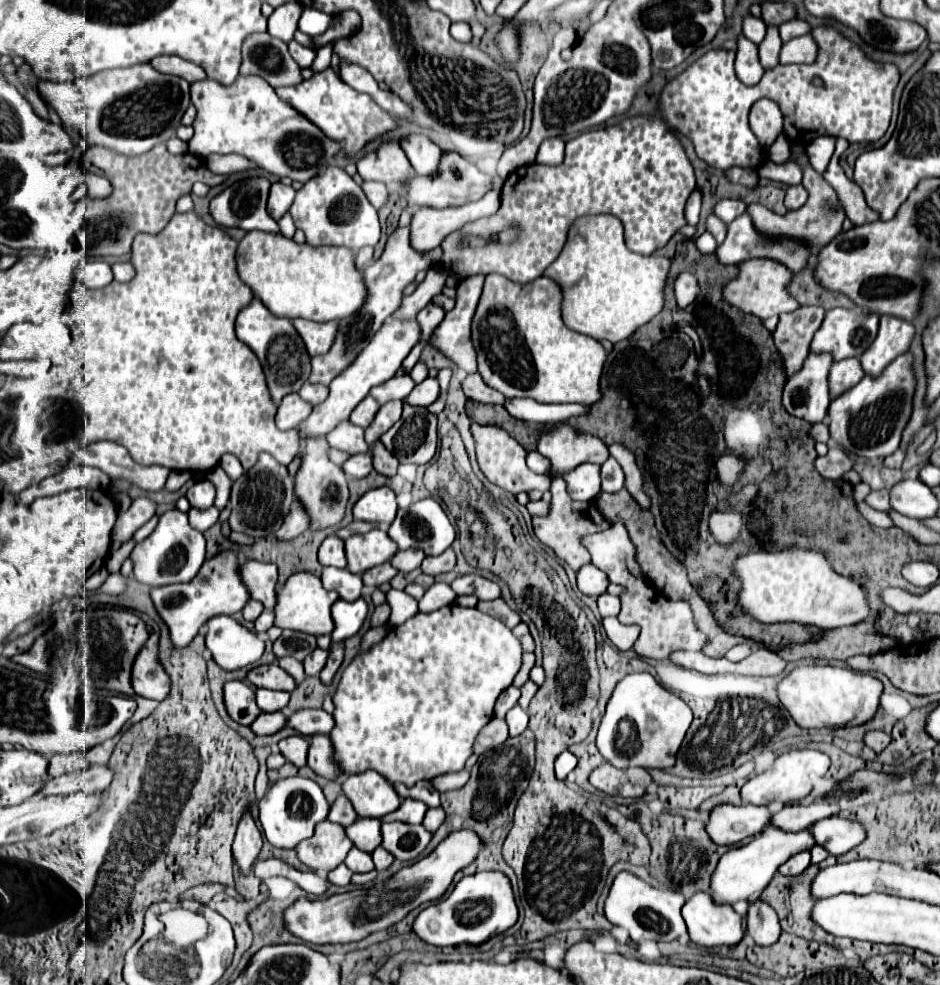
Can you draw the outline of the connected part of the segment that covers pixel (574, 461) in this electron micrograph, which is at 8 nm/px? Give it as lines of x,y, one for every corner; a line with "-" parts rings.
562,425
550,433
544,433
538,441
538,451
552,461
554,473
566,473
582,463
602,465
608,459
608,447
598,437
574,433

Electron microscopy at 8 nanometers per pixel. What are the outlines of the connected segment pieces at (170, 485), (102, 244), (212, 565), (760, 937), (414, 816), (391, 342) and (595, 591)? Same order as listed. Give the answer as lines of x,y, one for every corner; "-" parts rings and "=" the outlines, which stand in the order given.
172,470
164,489
166,489
166,491
177,491
191,478
192,473
190,471
=
156,145
152,151
136,157
124,157
114,149
90,147
84,153
84,159
94,167
100,167
102,175
112,183
112,195
106,199
86,197
86,225
82,227
86,229
88,245
92,247
88,251
90,257
130,253
130,245
138,233
156,235
168,225
176,213
176,201
182,195
190,195
196,181
204,181
208,187
214,187
228,179
228,175
212,173
200,157
192,153
170,155
164,145
=
224,551
216,555
214,559
204,561
200,573
192,581
184,585
164,585
164,587
156,587
150,591
154,609
162,617
162,621
168,625
170,641
174,647
178,649
186,647
208,619
216,615
232,617
246,605
250,595
246,593
246,587
240,579
238,569
240,569
238,555
234,551
=
760,899
750,901
748,913
746,913
748,933
758,945
774,945
782,933
776,911
=
402,801
402,805
396,811
384,815
382,821
404,821
404,823
418,825
422,823
426,809
428,807
422,801
=
388,317
388,321
374,335
368,347
356,357
356,361
330,383
330,395
326,397
326,401
316,405
310,417
298,427
300,441
304,441
304,437
326,437
336,425
340,425
340,421
346,421
352,409
370,393
372,387
394,377
394,373
402,365
402,359
410,353
410,349
418,343
418,339
420,339
418,321
396,321
=
592,563
582,567
578,571
578,589
584,593
584,595
590,595
594,599
598,599
602,593
606,593
606,587
608,587
608,577
606,573
602,573
598,567
594,567

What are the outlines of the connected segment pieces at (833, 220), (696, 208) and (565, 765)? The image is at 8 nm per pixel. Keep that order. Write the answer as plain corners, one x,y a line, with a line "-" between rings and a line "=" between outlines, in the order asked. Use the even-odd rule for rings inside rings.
802,155
798,157
798,163
804,167
804,179
802,179
802,185
806,187
808,191
808,201
796,209
796,211
788,211
784,217
782,215
774,215
772,211
768,211
766,207
762,205
748,205
746,213
752,217
752,223
756,225
756,229
766,235
766,237
800,237
800,241
808,241
808,245
812,245
812,255
818,251
818,247
830,243
838,233
840,233
840,227
842,227
842,221
844,221
844,209
836,197
836,191
822,179
822,175
818,175
812,165
808,163
808,157
=
695,189
688,198
685,207
685,217
688,225
696,226
699,222
701,205
702,194
699,189
=
564,751
556,757
556,765
554,765
554,771
556,771
556,777
558,779
566,779
568,773
576,767
576,757
570,753
570,751

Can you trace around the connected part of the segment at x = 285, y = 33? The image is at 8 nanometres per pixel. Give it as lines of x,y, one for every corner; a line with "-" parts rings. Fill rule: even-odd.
288,1
280,7
274,9
274,13
268,17
268,33
276,39
290,41
294,31
298,29
298,19
300,19
302,7
298,1

